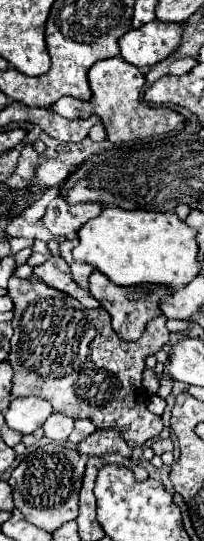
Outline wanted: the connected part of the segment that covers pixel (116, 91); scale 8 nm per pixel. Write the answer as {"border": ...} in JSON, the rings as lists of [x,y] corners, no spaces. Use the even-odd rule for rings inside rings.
{"border":[[[122,57],[102,59],[102,61],[94,63],[92,69],[88,71],[88,79],[90,79],[90,89],[94,93],[90,101],[62,97],[52,105],[52,109],[66,119],[82,119],[82,117],[90,117],[92,113],[96,113],[102,119],[108,139],[112,143],[144,139],[144,137],[168,133],[172,129],[184,129],[184,117],[180,113],[170,111],[168,107],[150,107],[140,101],[144,75],[140,73],[138,67],[124,61]]]}

